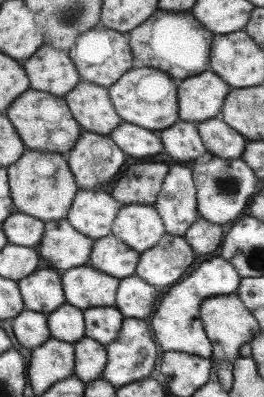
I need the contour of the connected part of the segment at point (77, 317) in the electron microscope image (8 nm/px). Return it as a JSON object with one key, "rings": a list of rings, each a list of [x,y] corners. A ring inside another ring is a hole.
{"rings":[[[67,303],[46,314],[46,324],[50,337],[57,341],[73,344],[84,337],[82,310]]]}

